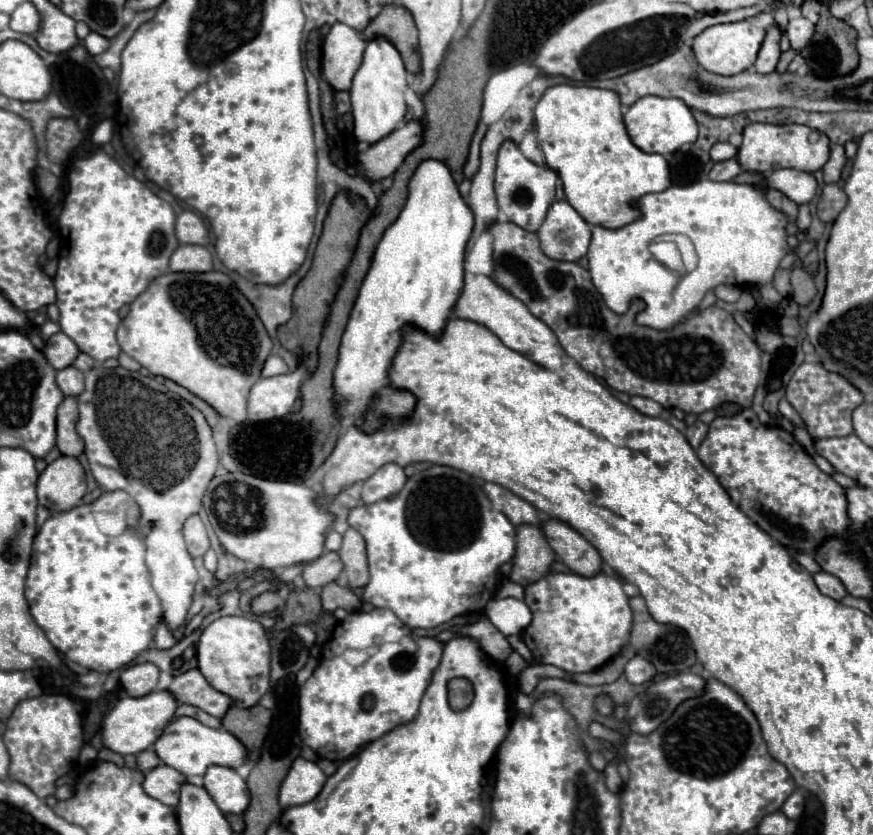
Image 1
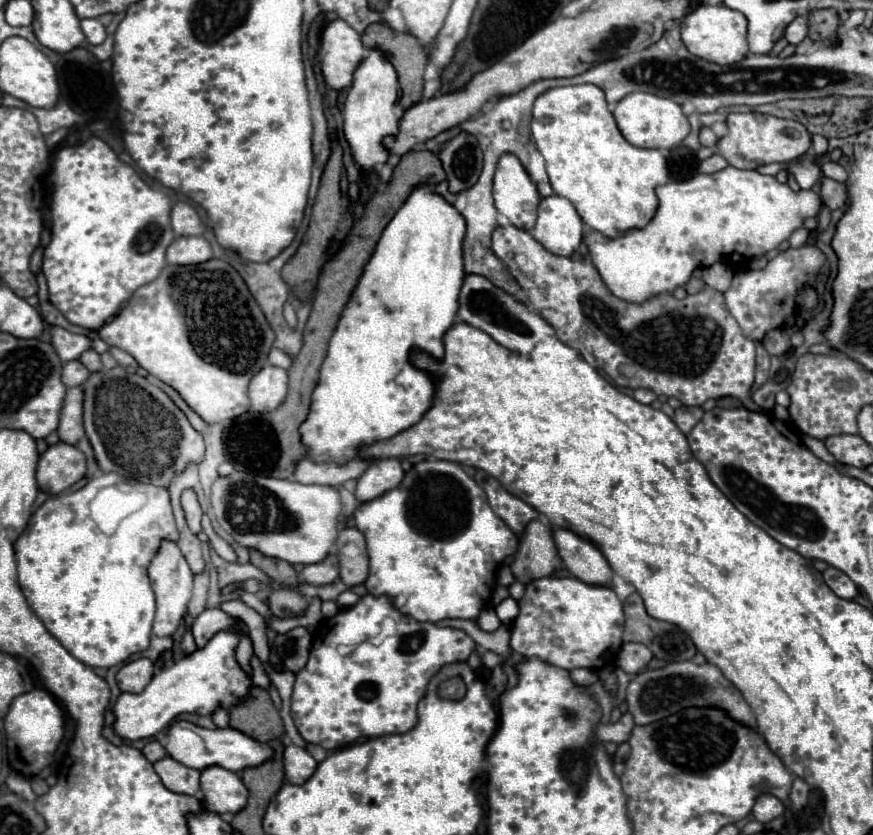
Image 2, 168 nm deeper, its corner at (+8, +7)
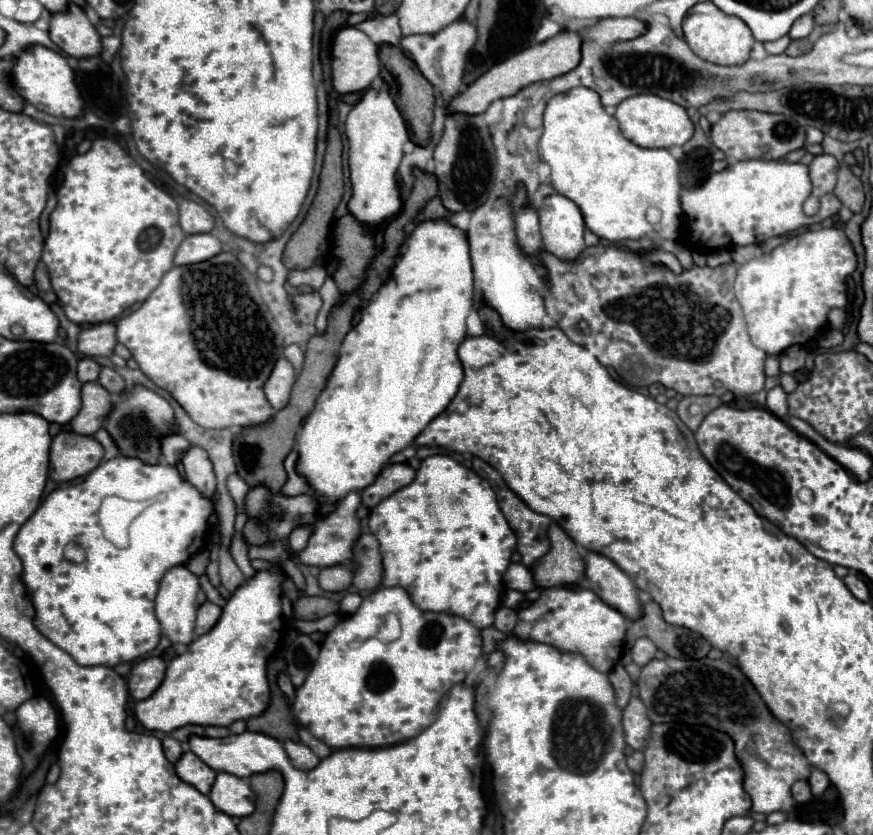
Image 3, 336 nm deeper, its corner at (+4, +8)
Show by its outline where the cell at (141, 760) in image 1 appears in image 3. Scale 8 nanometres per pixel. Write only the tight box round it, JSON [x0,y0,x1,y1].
[163,736,183,762]

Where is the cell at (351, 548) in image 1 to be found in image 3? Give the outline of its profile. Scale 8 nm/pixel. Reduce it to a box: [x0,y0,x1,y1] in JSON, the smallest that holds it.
[353,534,383,590]

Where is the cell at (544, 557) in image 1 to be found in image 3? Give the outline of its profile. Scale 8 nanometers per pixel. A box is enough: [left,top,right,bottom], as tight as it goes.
[533,522,585,588]

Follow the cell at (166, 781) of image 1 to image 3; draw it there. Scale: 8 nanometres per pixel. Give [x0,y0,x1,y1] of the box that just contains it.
[175,752,217,794]

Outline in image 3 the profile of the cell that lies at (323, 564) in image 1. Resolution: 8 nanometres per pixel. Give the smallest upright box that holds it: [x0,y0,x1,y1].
[319,564,353,592]

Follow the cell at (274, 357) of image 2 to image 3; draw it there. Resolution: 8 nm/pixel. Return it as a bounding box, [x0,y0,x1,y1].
[283,344,303,372]

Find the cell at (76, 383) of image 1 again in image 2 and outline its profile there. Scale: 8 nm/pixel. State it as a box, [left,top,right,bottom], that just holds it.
[61,361,89,387]

